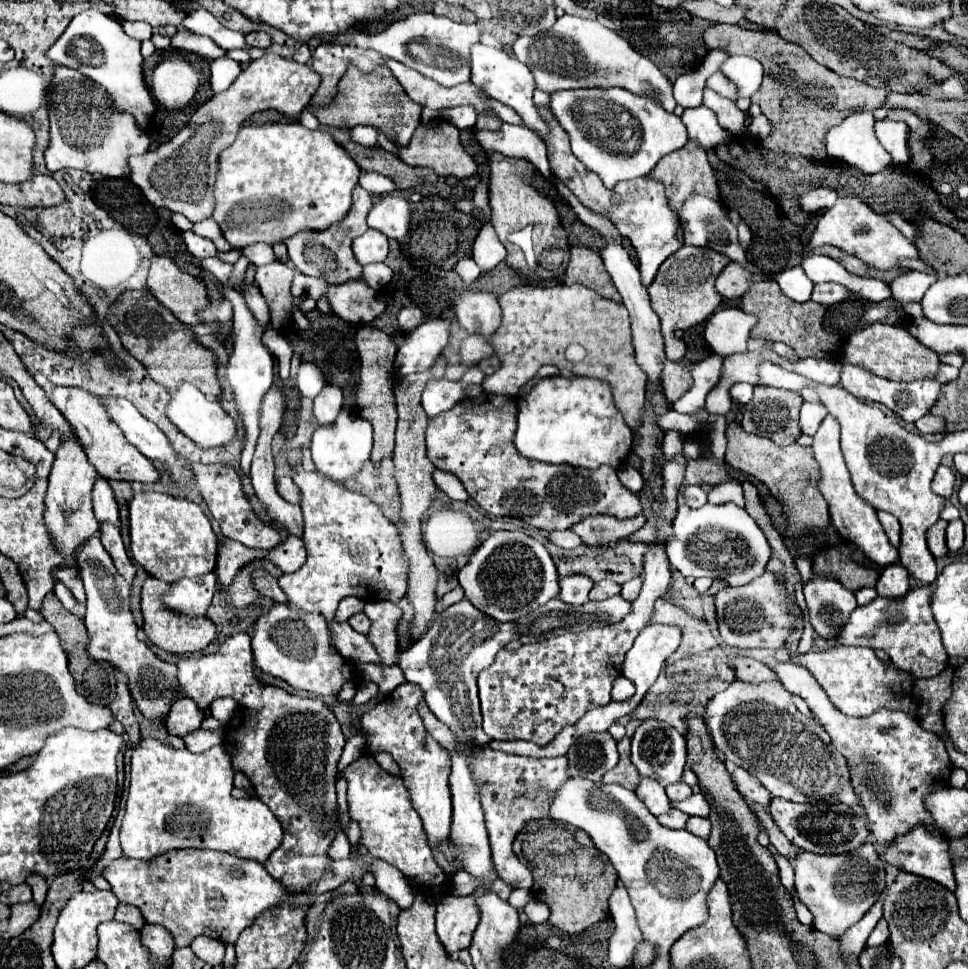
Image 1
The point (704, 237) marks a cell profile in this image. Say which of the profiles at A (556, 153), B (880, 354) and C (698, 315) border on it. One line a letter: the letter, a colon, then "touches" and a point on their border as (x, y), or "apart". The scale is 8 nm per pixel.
A: touches (682, 228)
B: apart
C: touches (709, 248)

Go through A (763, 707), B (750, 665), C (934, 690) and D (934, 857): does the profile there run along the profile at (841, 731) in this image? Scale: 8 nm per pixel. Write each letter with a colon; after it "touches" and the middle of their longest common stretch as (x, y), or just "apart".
A: touches (843, 756)
B: touches (770, 669)
C: touches (838, 708)
D: touches (907, 831)

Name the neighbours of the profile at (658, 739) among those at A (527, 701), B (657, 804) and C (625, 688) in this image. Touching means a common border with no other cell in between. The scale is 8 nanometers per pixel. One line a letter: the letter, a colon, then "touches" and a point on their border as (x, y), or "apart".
A: apart
B: touches (654, 779)
C: apart

